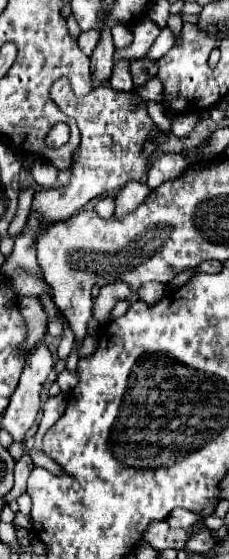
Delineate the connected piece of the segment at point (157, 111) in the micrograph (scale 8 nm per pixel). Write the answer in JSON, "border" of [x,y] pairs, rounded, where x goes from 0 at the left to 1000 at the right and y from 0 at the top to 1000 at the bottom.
{"border":[[[638,181],[633,184],[642,191],[659,191],[659,208],[686,227],[703,234],[742,234],[747,213],[725,206],[716,190],[672,181]]]}

